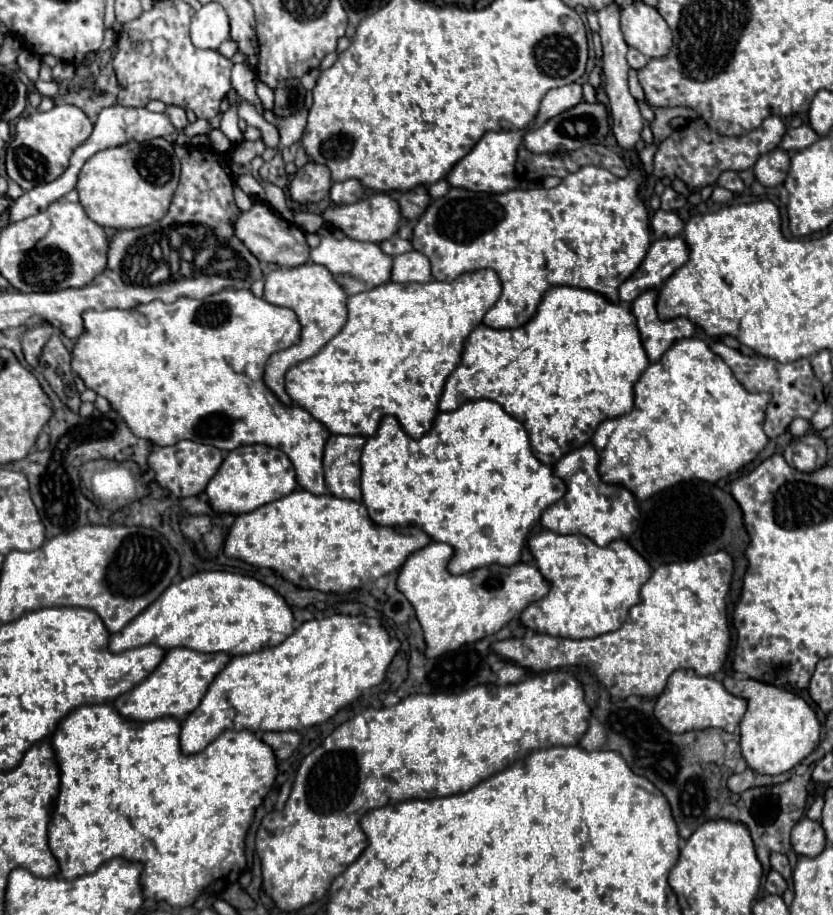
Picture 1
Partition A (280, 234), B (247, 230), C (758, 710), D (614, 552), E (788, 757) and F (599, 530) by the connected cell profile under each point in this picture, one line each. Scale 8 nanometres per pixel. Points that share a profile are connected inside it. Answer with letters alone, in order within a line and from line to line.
A B
C E
D
F

